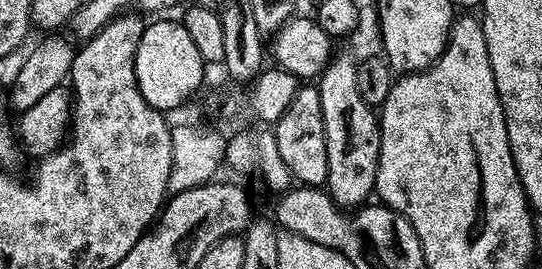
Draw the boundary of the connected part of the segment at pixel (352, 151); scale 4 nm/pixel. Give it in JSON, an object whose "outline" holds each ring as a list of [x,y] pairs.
{"outline":[[[331,57],[330,63],[322,71],[316,85],[320,92],[320,108],[324,116],[324,140],[328,148],[328,176],[325,189],[331,200],[343,208],[358,208],[367,201],[369,194],[375,193],[376,172],[380,160],[380,118],[375,107],[369,106],[360,96],[360,88],[356,84],[358,67],[355,59]]]}

